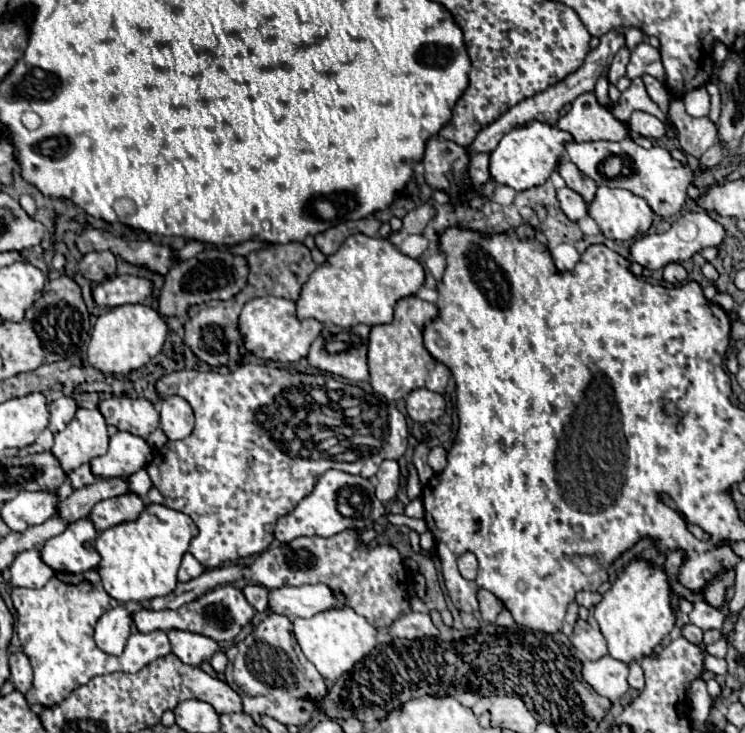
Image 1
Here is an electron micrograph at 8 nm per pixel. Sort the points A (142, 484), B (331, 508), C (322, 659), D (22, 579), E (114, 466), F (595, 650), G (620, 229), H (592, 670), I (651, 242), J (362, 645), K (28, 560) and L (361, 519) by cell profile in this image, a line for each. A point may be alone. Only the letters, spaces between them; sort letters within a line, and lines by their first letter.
A
B L
C J
D K
E
F
G
H
I

